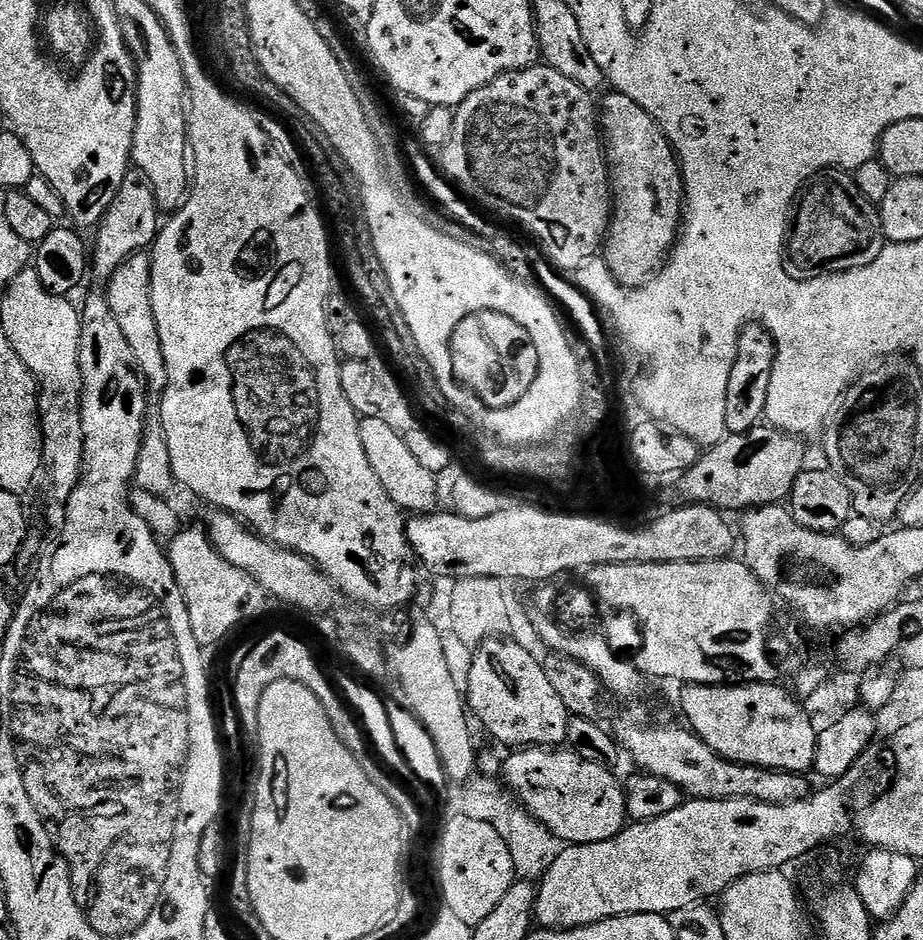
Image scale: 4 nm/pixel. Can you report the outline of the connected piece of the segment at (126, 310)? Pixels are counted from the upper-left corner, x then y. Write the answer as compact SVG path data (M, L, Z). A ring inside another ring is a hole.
M147 251L136 253L106 281L106 295L110 310L120 320L122 330L128 334L130 350L134 350L136 364L148 386L148 395L159 398L166 390L166 358L162 358L162 342L158 338L158 322L154 322L152 305L152 257Z

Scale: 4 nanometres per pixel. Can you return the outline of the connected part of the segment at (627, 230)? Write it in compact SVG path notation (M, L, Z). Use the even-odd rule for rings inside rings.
M612 90L604 98L598 104L598 119L612 185L612 223L602 257L619 284L640 288L664 267L677 242L684 215L684 179L676 151L658 122L626 94Z

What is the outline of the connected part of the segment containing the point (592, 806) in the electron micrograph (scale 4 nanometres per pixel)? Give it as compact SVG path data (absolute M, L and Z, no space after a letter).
M531 747L513 751L509 756L512 757L509 760L505 759L502 764L503 783L507 785L511 795L519 801L525 812L538 823L548 827L567 845L606 842L617 836L629 823L626 788L621 781L620 784L616 781L617 773L613 769L594 766L594 762L586 762L570 750Z

